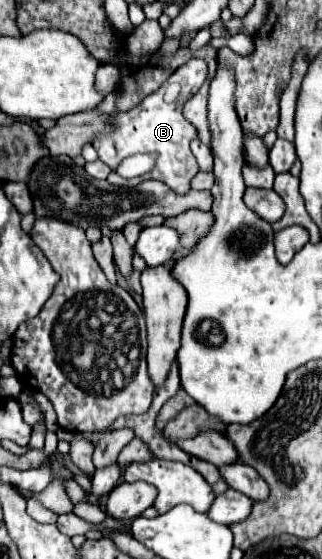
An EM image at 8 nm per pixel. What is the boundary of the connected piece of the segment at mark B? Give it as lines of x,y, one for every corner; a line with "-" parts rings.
191,59
185,65
181,65
161,87
159,91
151,93
147,99
143,99
135,109
123,111
123,113
115,113
113,121
115,121
115,131
107,133
107,135
99,135
93,143
93,147
99,153
99,159
109,165
111,175
107,177
109,183
113,185
125,185
125,187
133,187
137,183
141,183
143,179
123,179
117,175
117,167
125,157
137,155
137,153
157,153
155,159
155,167
153,167
153,179
163,181
167,187
171,187
175,193
183,195
189,191
189,181
197,175
199,167
197,161
189,149
191,141
197,139
197,129
183,117
181,109
183,105
199,91
199,87
203,85
203,81
207,79
207,63
203,63
201,59

